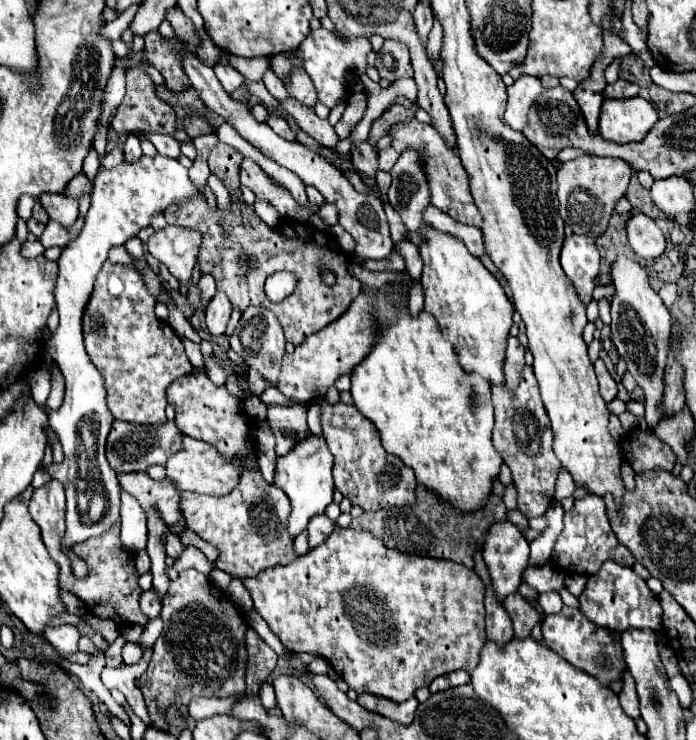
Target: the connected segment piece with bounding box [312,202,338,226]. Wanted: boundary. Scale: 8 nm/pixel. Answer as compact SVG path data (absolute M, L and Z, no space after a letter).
M324 204L320 210L316 210L316 212L312 212L314 216L320 216L322 218L322 222L324 224L328 224L328 226L334 226L336 222L338 222L338 210L332 206L332 204Z

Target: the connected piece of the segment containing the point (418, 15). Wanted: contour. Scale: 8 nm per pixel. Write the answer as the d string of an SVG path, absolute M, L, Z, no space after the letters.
M418 4L416 10L414 10L414 24L416 24L416 32L418 32L418 38L422 38L422 44L428 46L428 34L432 30L432 10L424 4Z

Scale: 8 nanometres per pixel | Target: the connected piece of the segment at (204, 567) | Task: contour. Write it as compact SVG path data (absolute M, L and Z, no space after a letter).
M186 546L186 548L182 550L182 554L178 556L178 560L174 562L174 568L176 568L178 572L188 570L188 568L194 568L194 570L198 570L198 572L202 572L202 574L210 574L210 570L214 568L214 564L208 562L206 556L198 552L198 548Z

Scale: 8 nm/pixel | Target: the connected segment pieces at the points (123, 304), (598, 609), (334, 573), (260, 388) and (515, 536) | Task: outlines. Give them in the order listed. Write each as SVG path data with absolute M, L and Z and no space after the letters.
M106 260L100 274L96 276L94 290L86 304L86 310L82 316L82 328L84 328L86 352L92 364L98 368L98 372L104 378L106 406L112 412L112 416L124 422L160 426L166 422L164 408L166 408L168 384L174 382L178 376L190 374L192 364L184 352L184 344L178 338L178 334L170 328L168 322L162 322L156 318L154 306L156 306L156 298L148 292L138 270L128 268L124 264L112 264Z
M604 562L602 568L594 574L594 576L588 576L588 582L586 582L586 588L584 592L580 594L578 598L580 602L580 612L596 626L600 628L606 628L606 630L612 630L612 632L626 632L630 628L648 628L648 630L656 630L662 626L662 606L658 602L658 596L646 586L646 582L628 566L620 566L616 562Z
M334 526L332 534L320 546L308 550L304 556L298 556L294 562L290 562L286 566L274 566L274 568L268 568L268 570L260 572L254 578L240 578L240 580L246 586L246 590L250 592L256 612L268 622L270 630L280 638L280 642L288 650L308 652L308 654L316 654L316 656L326 658L330 662L330 666L334 668L334 672L342 680L346 680L346 684L352 690L356 690L358 694L372 692L372 694L390 698L394 702L404 702L404 700L414 696L414 690L418 690L420 686L428 686L436 676L442 676L442 674L452 672L452 670L472 672L478 664L478 652L480 652L482 644L486 642L484 582L474 570L468 570L466 566L456 564L452 560L436 560L436 558L428 558L428 556L418 556L418 554L410 554L410 552L392 550L392 548L384 546L384 542L368 530L354 530L350 526L348 528Z
M249 369L247 376L249 391L252 395L259 396L266 388L266 382L254 369Z
M496 522L486 532L482 554L490 568L494 592L498 592L498 600L504 600L510 592L518 590L522 572L528 568L528 542L512 522Z

